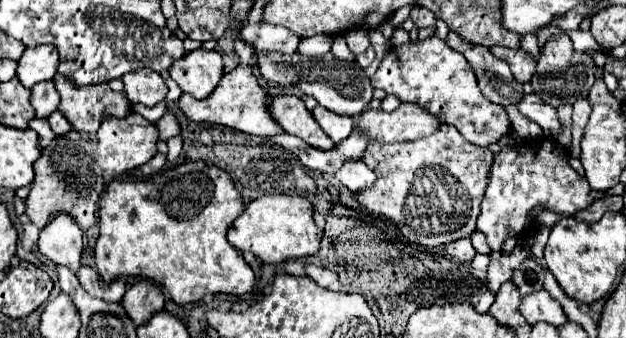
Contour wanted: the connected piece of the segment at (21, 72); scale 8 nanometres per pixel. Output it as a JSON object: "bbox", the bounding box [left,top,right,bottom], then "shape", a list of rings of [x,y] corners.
{"bbox":[16,45,58,89],"shape":[[[36,45],[22,53],[18,59],[16,77],[30,89],[40,81],[50,81],[58,69],[58,51],[54,45]]]}

